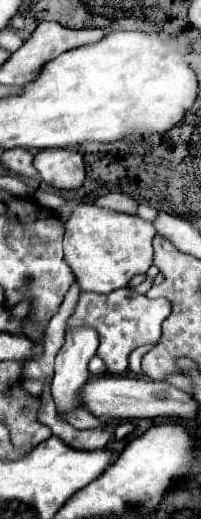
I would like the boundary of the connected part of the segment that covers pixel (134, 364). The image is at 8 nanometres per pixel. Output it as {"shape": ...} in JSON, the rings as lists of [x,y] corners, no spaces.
{"shape":[[[147,346],[135,350],[135,352],[129,356],[129,372],[131,372],[131,374],[141,374],[141,356],[143,356],[145,352],[147,352]]]}

